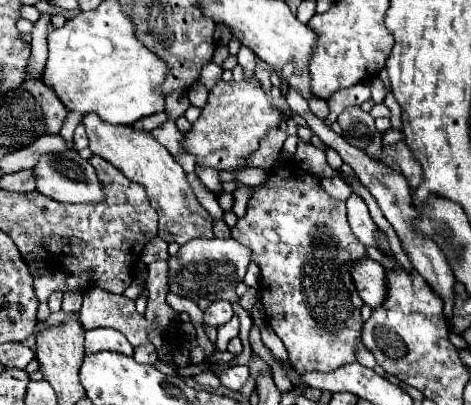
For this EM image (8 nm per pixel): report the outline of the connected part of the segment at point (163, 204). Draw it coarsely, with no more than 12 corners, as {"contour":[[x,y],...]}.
{"contour":[[85,114],[89,148],[143,184],[159,238],[213,236],[183,168],[149,130]]}

